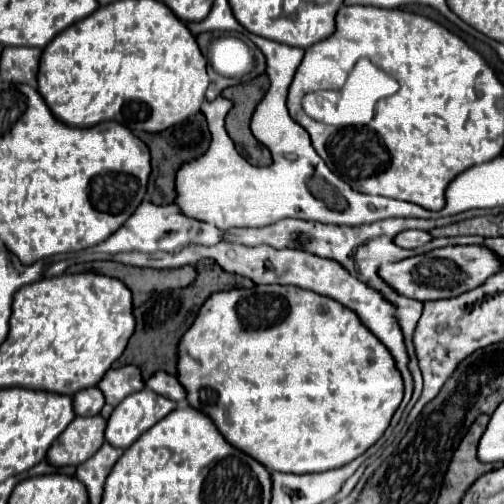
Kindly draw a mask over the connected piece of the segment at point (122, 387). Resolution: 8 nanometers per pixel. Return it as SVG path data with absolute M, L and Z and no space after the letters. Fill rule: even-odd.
M125 365L125 367L119 367L119 369L109 369L103 375L103 379L97 383L97 387L105 395L105 401L115 407L127 395L131 395L135 391L141 391L145 385L143 385L139 367Z

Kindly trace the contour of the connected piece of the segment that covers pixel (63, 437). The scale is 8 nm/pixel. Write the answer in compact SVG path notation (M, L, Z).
M101 415L95 417L75 417L71 425L53 441L47 451L45 461L53 467L65 465L81 465L105 441L105 419Z

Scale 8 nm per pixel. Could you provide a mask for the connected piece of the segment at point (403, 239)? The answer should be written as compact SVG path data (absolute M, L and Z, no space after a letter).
M401 231L395 237L395 245L403 247L403 249L415 249L421 247L425 243L429 243L433 237L427 231Z

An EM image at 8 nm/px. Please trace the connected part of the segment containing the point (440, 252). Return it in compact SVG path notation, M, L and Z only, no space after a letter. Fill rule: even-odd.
M467 245L467 247L443 247L433 249L425 255L415 255L397 263L387 263L379 267L379 277L393 287L403 297L411 297L417 301L435 301L457 297L465 291L471 291L483 281L499 271L501 261L483 245Z

